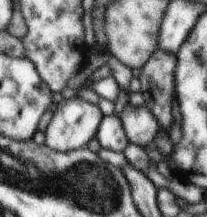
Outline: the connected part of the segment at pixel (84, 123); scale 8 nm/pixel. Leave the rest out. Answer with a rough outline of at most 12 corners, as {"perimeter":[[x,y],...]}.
{"perimeter":[[85,98],[59,103],[45,131],[58,152],[84,148],[104,118]]}

